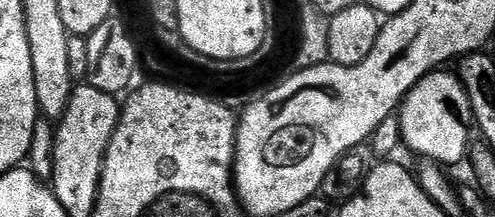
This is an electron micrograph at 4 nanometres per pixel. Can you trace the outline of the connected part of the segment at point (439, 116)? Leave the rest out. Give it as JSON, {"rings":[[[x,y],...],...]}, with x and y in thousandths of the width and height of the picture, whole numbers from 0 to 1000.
{"rings":[[[883,318],[871,327],[861,355],[853,355],[844,373],[844,392],[836,392],[836,410],[828,410],[828,429],[816,456],[814,475],[808,479],[804,498],[804,544],[808,553],[808,636],[812,645],[814,673],[818,682],[826,677],[828,691],[834,696],[840,714],[851,714],[851,737],[871,742],[879,756],[895,760],[899,774],[909,779],[909,770],[917,765],[919,751],[929,751],[947,728],[949,714],[949,673],[945,677],[945,654],[952,650],[954,622],[945,608],[945,581],[952,590],[956,581],[958,553],[954,544],[954,488],[949,484],[949,447],[941,429],[941,410],[937,406],[935,382],[929,373],[927,341],[915,336],[913,346],[905,332],[905,318]]]}

